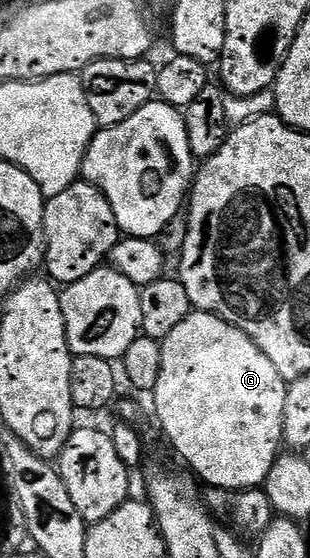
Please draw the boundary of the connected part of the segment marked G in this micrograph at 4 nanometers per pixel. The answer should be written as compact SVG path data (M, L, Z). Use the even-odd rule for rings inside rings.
M191 311L184 323L179 323L161 343L160 379L156 379L152 394L154 413L171 447L190 464L189 472L215 489L241 491L265 486L268 471L272 471L272 463L284 445L282 428L288 383L280 371L272 367L268 355L242 329L232 327L232 323L214 313Z

